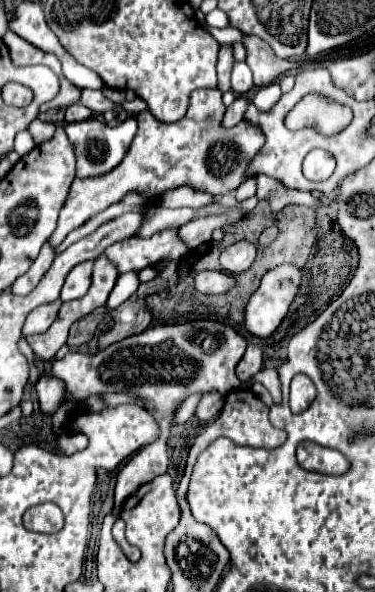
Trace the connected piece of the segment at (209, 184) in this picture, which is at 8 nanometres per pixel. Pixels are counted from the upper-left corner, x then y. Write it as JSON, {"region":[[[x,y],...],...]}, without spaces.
{"region":[[[198,89],[194,95],[190,95],[190,107],[186,115],[176,123],[162,123],[150,111],[138,113],[138,131],[124,161],[110,171],[110,175],[102,175],[98,179],[74,179],[60,211],[58,227],[48,239],[50,247],[58,247],[70,231],[78,229],[98,211],[122,201],[128,191],[140,191],[146,197],[158,199],[158,195],[164,191],[180,185],[190,185],[198,191],[216,195],[236,189],[242,183],[242,175],[250,159],[258,153],[258,147],[262,147],[264,135],[258,131],[258,127],[246,121],[240,121],[238,127],[224,129],[220,125],[224,111],[226,107],[218,89]]]}

